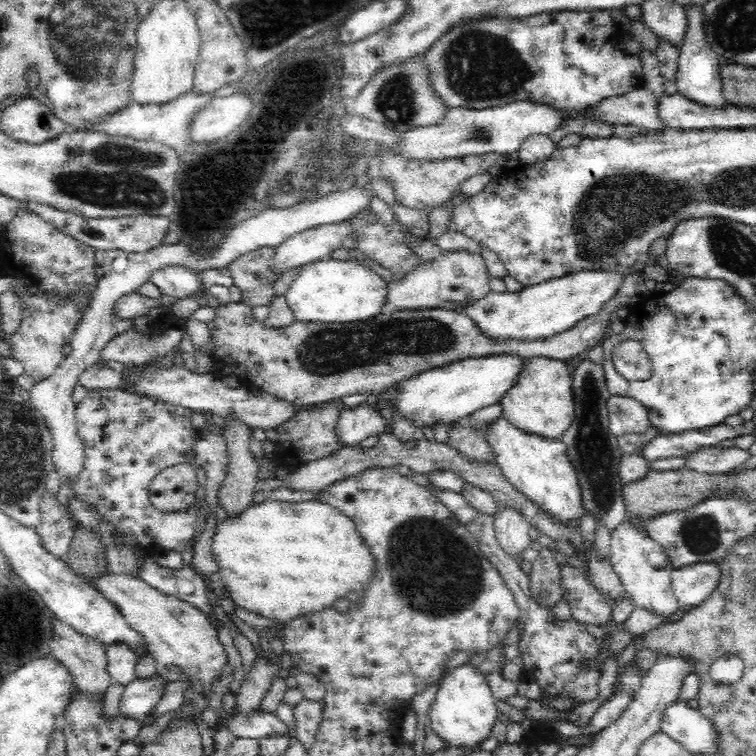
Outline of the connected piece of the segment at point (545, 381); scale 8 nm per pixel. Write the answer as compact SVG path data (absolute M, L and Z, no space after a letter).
M539 356L524 359L515 381L499 402L502 414L513 426L545 438L561 440L562 434L574 420L572 381L570 372L561 360Z

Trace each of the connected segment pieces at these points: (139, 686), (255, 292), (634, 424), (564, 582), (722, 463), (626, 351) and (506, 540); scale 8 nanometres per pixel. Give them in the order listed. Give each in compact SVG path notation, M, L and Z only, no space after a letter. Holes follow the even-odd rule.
M155 675L148 679L134 679L122 692L118 706L119 714L126 718L143 721L146 716L152 714L152 710L161 700L166 684Z
M257 248L227 266L233 286L242 292L240 302L250 305L251 308L269 305L275 297L273 286L278 278L269 274L268 270L269 258L273 252L274 248ZM270 275L272 278L269 278Z
M612 396L607 405L610 429L616 437L622 434L640 434L650 426L646 409L632 398Z
M561 564L557 574L561 600L568 604L576 622L604 626L611 619L611 601L590 584L586 575L569 564Z
M714 446L700 450L697 454L686 459L685 468L697 472L708 472L712 475L722 475L740 470L750 458L748 450L737 447L722 449Z
M626 340L612 350L612 362L626 380L648 380L652 372L652 361L637 340Z
M500 508L493 516L497 541L508 557L514 559L532 546L528 537L530 526L521 514Z

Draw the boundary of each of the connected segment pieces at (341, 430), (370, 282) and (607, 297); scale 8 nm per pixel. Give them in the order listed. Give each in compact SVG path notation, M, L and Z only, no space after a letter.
M368 404L346 408L336 422L336 443L342 448L357 447L362 440L386 432L387 424L380 412Z
M330 257L306 263L286 290L286 304L296 321L305 323L343 323L376 316L385 305L385 283L381 276L352 260Z
M580 269L566 276L541 281L521 291L490 292L482 300L467 303L463 312L478 323L490 337L514 339L548 338L579 323L583 318L600 312L604 304L618 296L626 274L616 269Z

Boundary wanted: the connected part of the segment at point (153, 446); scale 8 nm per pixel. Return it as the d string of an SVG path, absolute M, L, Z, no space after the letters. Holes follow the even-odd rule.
M120 388L90 390L76 406L75 420L86 450L86 462L84 462L84 471L81 473L79 482L75 485L73 492L75 499L90 501L98 513L104 513L108 521L112 521L122 531L130 533L150 556L168 551L179 554L184 552L194 536L196 522L198 522L199 514L194 514L194 510L200 511L200 507L205 504L204 496L206 496L207 486L206 470L196 463L194 446L200 439L200 430L194 428L192 424L192 412L173 404L129 394ZM186 463L195 465L199 483L194 510L192 512L189 510L162 512L154 508L148 498L148 488L154 476L169 466Z

